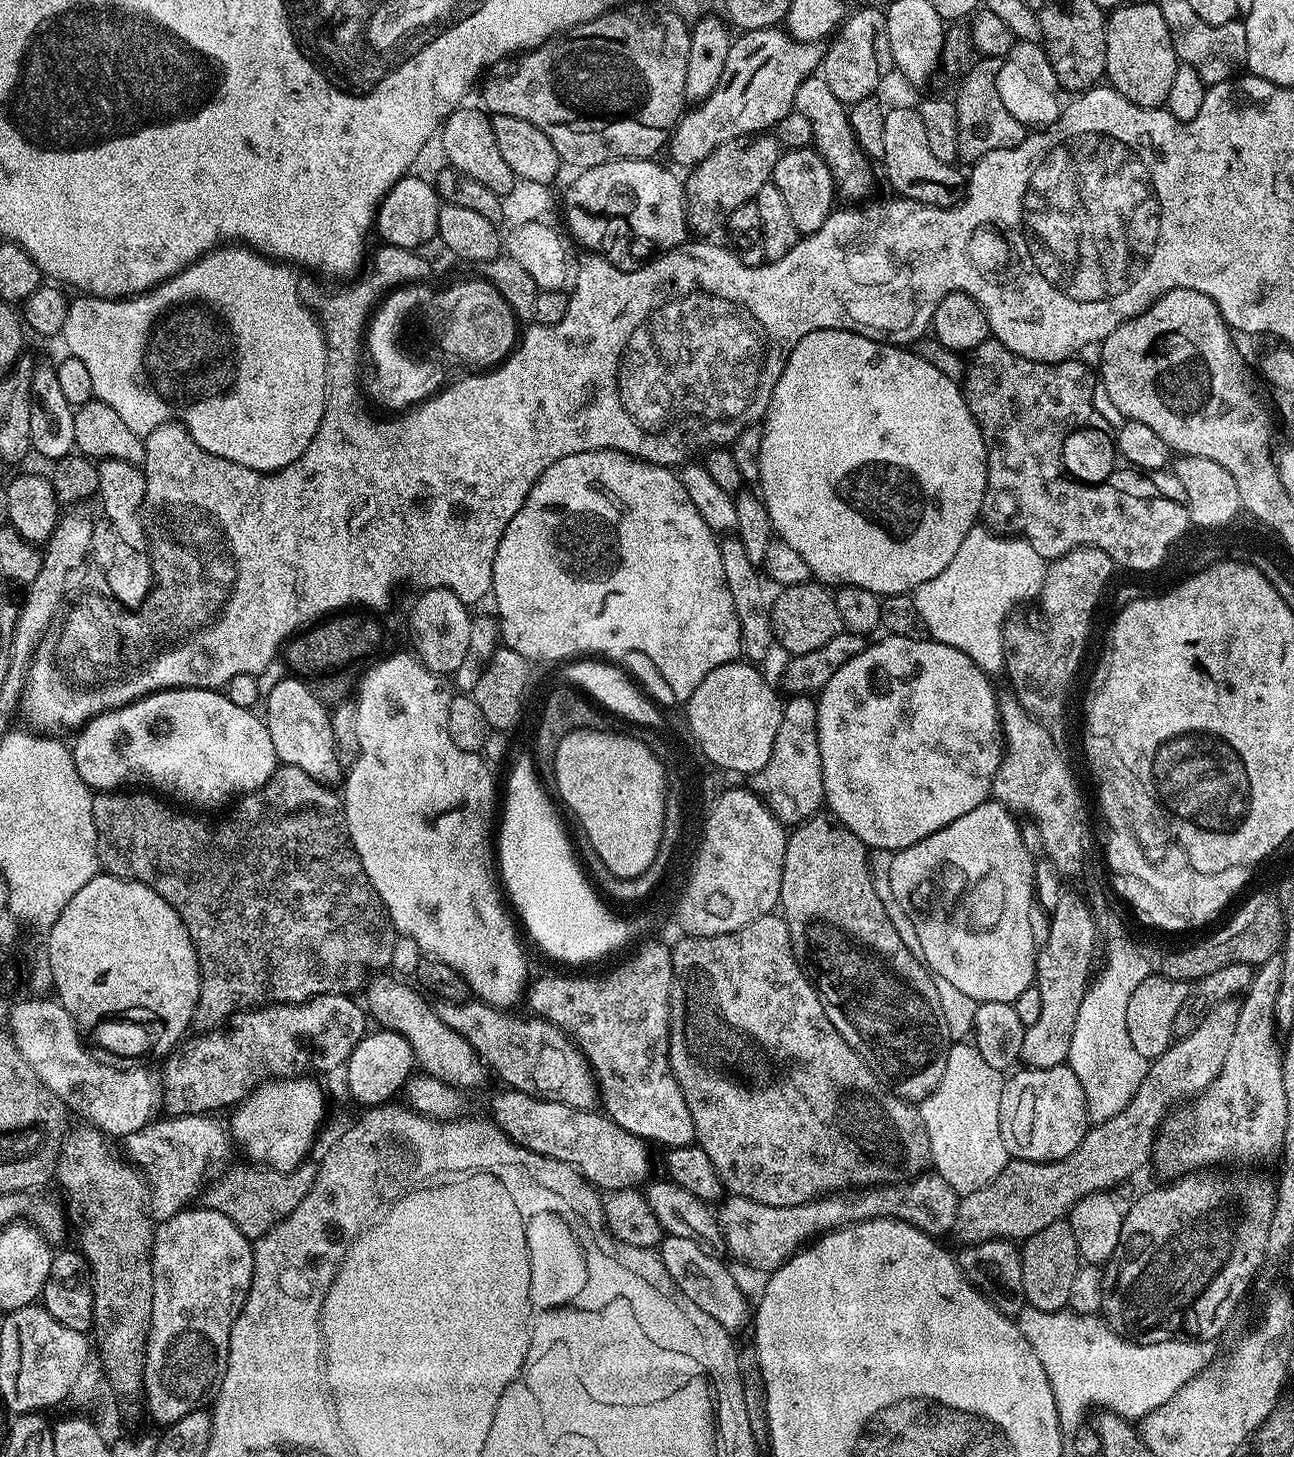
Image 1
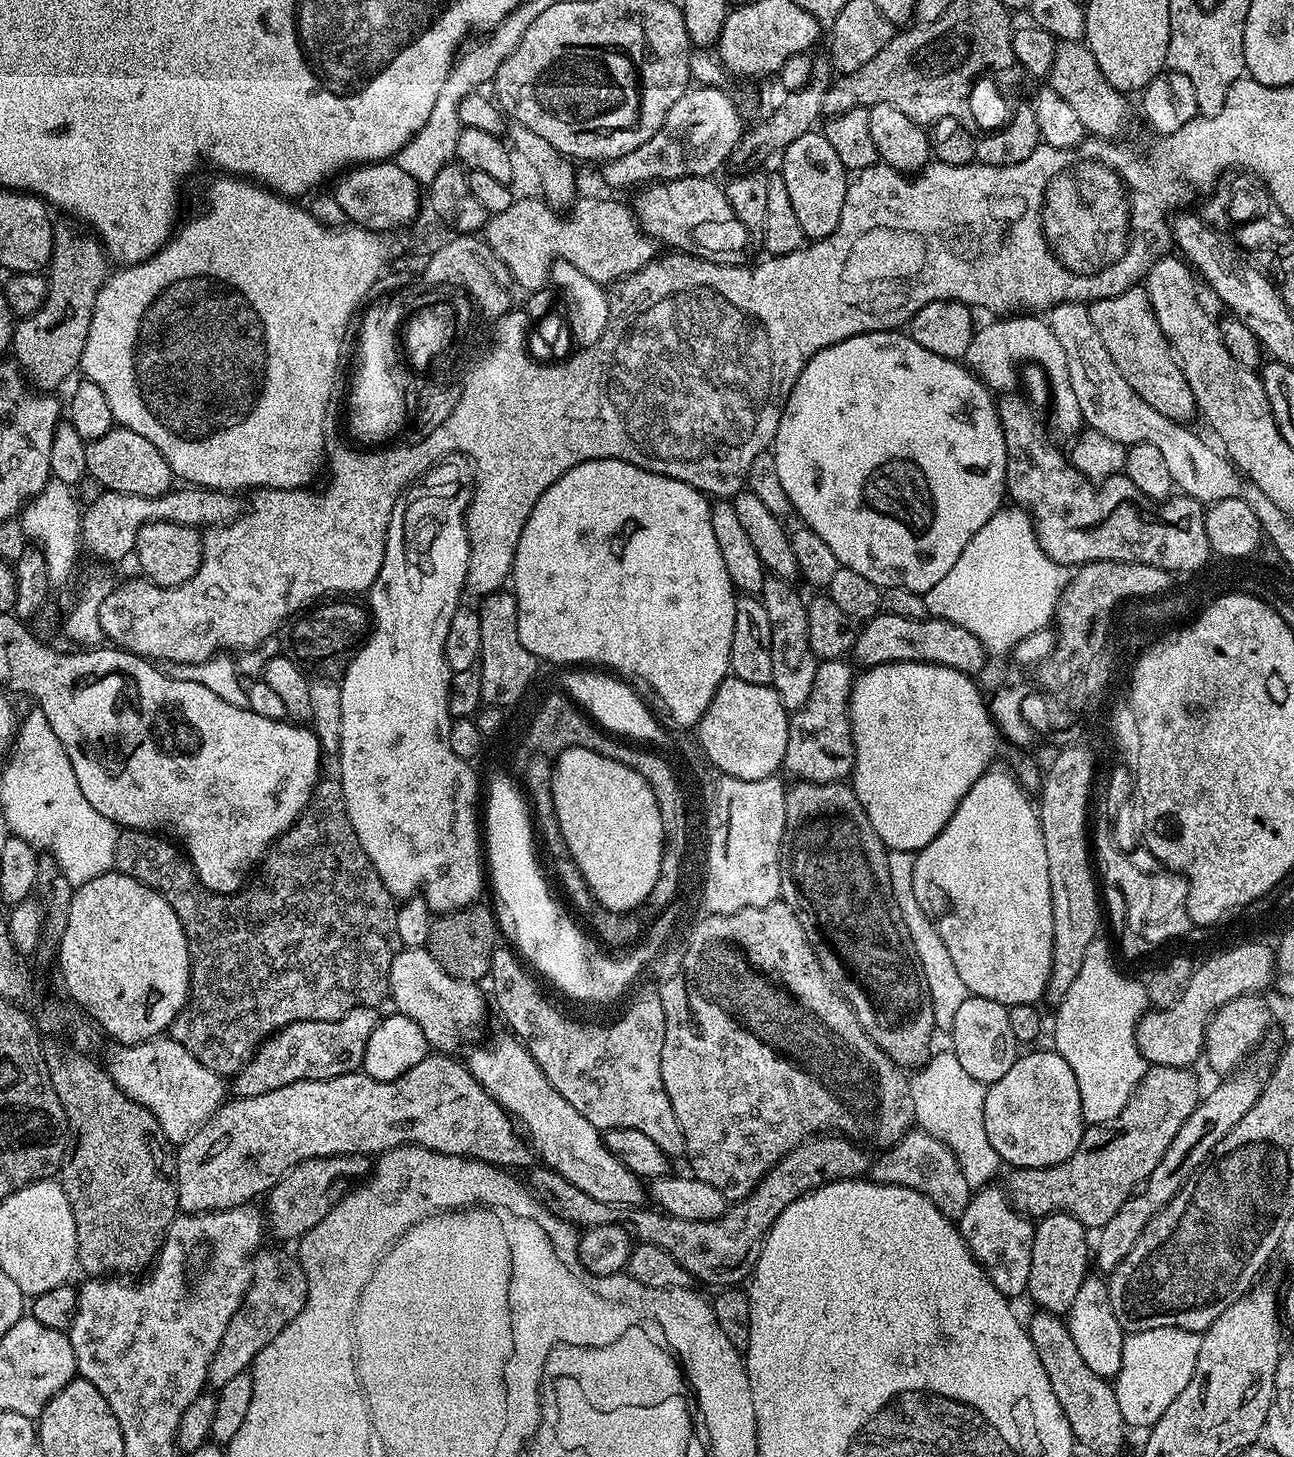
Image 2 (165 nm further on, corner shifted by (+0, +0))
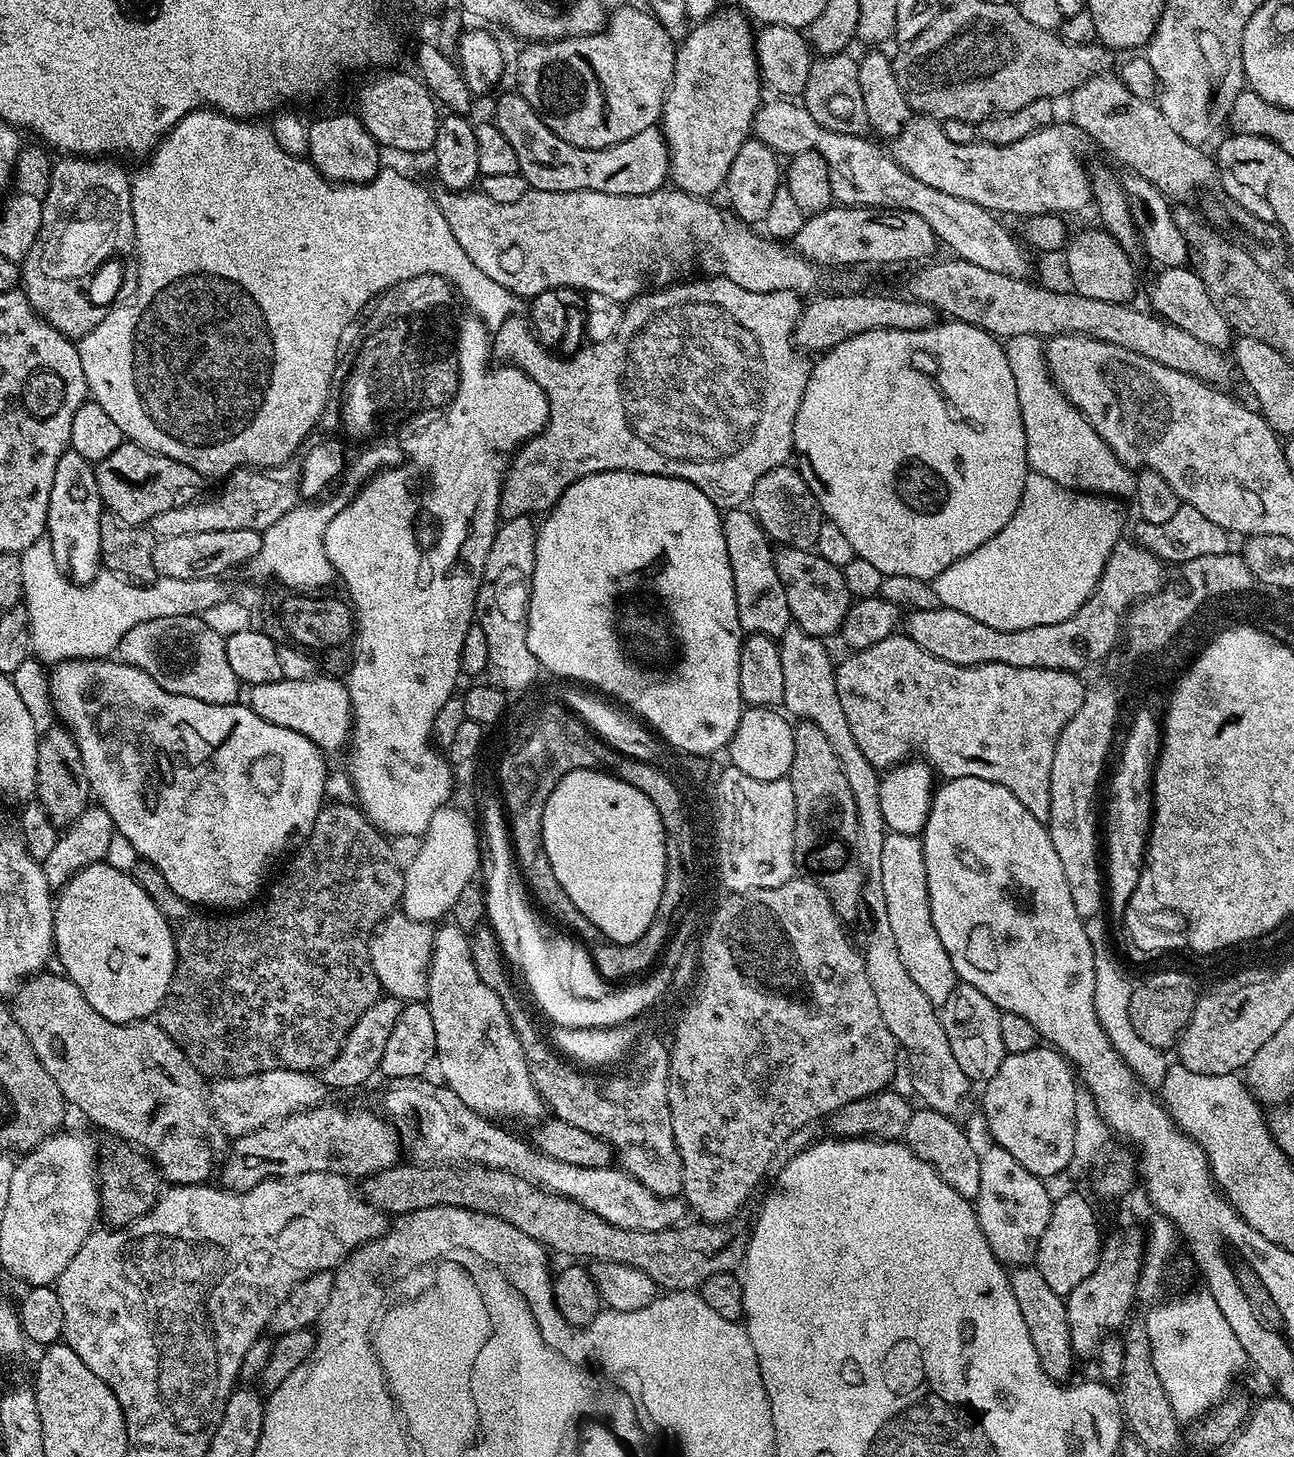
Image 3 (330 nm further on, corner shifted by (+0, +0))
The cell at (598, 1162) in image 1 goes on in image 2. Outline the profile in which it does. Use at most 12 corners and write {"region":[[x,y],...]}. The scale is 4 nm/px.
{"region":[[461,1061],[229,1099],[176,1152],[179,1211],[263,1197],[301,1160],[417,1144],[534,1153]]}

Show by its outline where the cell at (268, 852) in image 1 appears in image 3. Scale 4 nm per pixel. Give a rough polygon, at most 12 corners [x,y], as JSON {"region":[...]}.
{"region":[[325,803],[235,914],[154,865],[154,1016],[201,1076],[323,1070],[382,995],[404,868]]}

